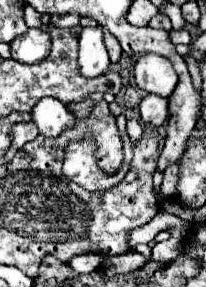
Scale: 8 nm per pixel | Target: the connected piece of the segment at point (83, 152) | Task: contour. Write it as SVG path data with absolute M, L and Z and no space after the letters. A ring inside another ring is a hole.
M118 116L116 122L118 122L118 128L120 128L120 136L122 136L122 142L124 142L124 156L126 156L118 174L106 176L104 172L98 170L96 158L94 158L96 146L88 138L84 138L82 142L72 142L66 148L64 174L66 174L66 178L74 180L78 186L84 186L84 190L90 190L90 192L110 190L116 184L122 182L122 178L126 176L126 172L130 168L132 144L130 144L130 138L126 134L126 118L124 116Z

